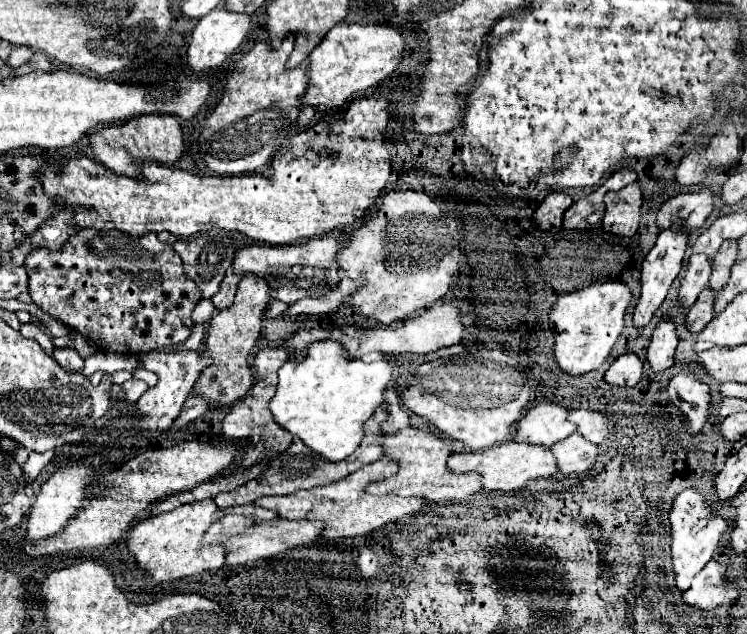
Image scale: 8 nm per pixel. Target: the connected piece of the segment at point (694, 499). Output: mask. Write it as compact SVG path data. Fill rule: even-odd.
M692 487L676 495L668 513L668 521L670 521L670 537L672 537L670 557L672 557L674 585L678 591L684 593L692 585L696 573L700 573L706 567L706 563L712 559L714 551L718 549L722 533L728 531L728 523L720 517L714 517L708 505L702 501L702 495Z

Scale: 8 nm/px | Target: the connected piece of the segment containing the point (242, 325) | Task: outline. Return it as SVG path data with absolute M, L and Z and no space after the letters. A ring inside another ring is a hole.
M242 277L232 307L216 313L210 321L202 351L204 355L208 355L208 359L212 359L212 363L200 375L200 385L204 387L196 387L192 395L202 395L212 407L232 405L234 401L242 399L252 387L252 367L248 365L248 355L260 337L264 309L270 299L266 295L268 289L270 287L266 285L266 281L260 281L260 277Z

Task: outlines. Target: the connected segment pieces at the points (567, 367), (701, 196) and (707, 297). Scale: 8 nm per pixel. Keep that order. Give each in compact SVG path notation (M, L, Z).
M618 281L588 285L580 291L562 295L550 311L550 331L554 333L554 357L558 369L566 375L584 375L602 367L620 331L624 329L624 315L630 305L630 287Z
M710 189L694 193L680 193L670 197L656 213L658 229L700 229L714 209L714 195Z
M704 289L698 297L698 301L686 311L686 327L692 333L700 333L710 321L712 321L712 301L714 301L712 289Z

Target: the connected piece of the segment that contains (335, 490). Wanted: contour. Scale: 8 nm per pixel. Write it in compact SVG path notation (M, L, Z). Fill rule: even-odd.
M382 457L376 463L370 463L362 469L358 469L356 473L348 475L342 481L336 481L336 483L330 483L324 487L312 487L306 491L296 491L296 493L282 495L282 497L260 497L256 501L256 505L276 511L282 519L322 521L324 523L322 539L368 535L372 529L378 529L404 515L416 513L416 509L420 509L420 505L424 505L424 499L418 499L418 497L410 497L410 499L402 499L396 495L374 497L374 495L366 493L366 485L380 481L380 479L388 477L388 473L394 473L394 471L396 471L396 465L392 465L392 461L388 461L388 457Z

